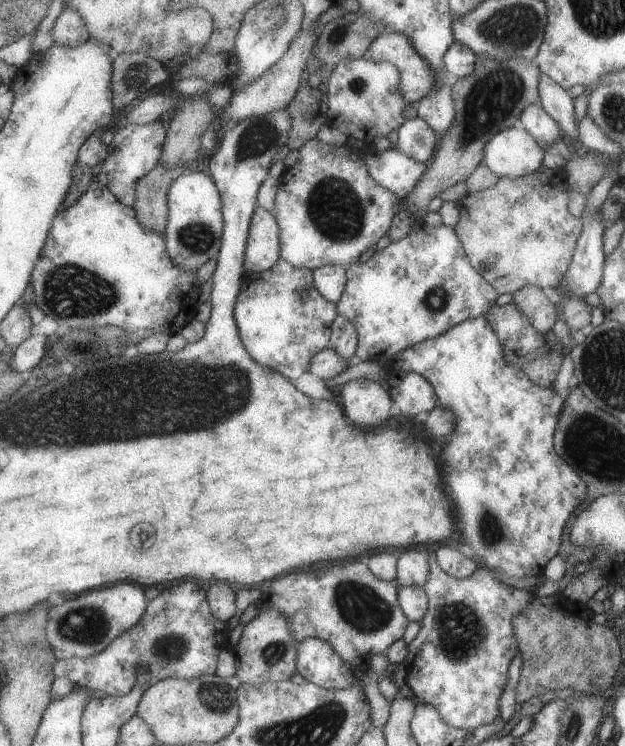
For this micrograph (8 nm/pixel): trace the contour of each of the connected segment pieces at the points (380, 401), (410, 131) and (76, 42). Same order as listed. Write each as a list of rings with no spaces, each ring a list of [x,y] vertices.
[[[353,379],[342,386],[342,403],[354,425],[374,429],[391,416],[394,398],[388,388],[377,381]]]
[[[407,119],[397,130],[397,134],[396,146],[401,152],[420,163],[428,163],[431,160],[438,136],[424,119]]]
[[[66,7],[52,33],[56,44],[65,48],[82,45],[92,37],[88,24],[84,24],[82,14],[75,7]]]

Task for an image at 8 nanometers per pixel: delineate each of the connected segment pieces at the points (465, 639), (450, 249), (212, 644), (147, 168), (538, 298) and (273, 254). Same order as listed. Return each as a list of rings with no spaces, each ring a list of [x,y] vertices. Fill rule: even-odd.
[[[433,553],[427,554],[428,575],[422,589],[428,603],[416,637],[407,644],[409,656],[399,666],[405,670],[402,680],[398,681],[399,696],[411,699],[415,706],[419,703],[435,706],[442,719],[451,726],[466,730],[476,729],[500,716],[497,702],[507,682],[507,666],[518,650],[512,618],[527,606],[533,593],[527,589],[505,585],[495,578],[497,571],[480,565],[465,578],[453,578],[441,570]]]
[[[421,221],[419,224],[414,225],[414,229],[409,233],[408,237],[397,242],[391,242],[384,249],[375,252],[369,260],[361,263],[357,261],[347,267],[347,269],[348,285],[343,298],[338,302],[339,313],[349,317],[349,320],[352,320],[357,326],[360,336],[358,351],[355,354],[357,360],[371,360],[382,366],[389,366],[388,362],[392,362],[395,354],[399,354],[402,350],[412,347],[418,342],[436,337],[438,334],[444,333],[447,329],[451,329],[452,326],[459,325],[461,321],[484,316],[496,302],[496,290],[480,276],[471,265],[471,262],[469,262],[469,258],[465,254],[464,247],[456,234],[455,228],[443,224],[433,227]]]
[[[185,581],[151,599],[144,617],[103,652],[84,659],[57,660],[54,673],[69,678],[74,686],[87,687],[96,696],[128,695],[144,667],[152,674],[153,685],[168,678],[194,679],[215,674],[221,650],[230,647],[226,639],[228,632],[227,623],[212,612],[207,590]]]
[[[161,120],[142,125],[128,123],[115,134],[109,145],[109,156],[104,163],[101,163],[96,179],[108,186],[122,203],[135,207],[138,186],[144,176],[160,165],[167,137],[168,131],[165,130],[165,124]]]
[[[522,286],[512,294],[512,302],[538,333],[549,335],[556,321],[556,308],[538,286]]]
[[[258,207],[248,238],[246,270],[248,274],[271,270],[282,257],[280,224],[274,212]]]

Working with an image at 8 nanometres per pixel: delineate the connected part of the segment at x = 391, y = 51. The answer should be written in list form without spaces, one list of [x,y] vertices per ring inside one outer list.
[[[393,30],[383,32],[370,46],[368,58],[375,62],[392,62],[402,76],[402,93],[409,104],[432,92],[434,76],[428,63],[416,53],[406,34]]]

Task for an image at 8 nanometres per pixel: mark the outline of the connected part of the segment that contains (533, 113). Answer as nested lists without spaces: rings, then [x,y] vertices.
[[[531,103],[521,111],[518,125],[531,135],[544,152],[553,149],[552,142],[559,139],[559,125],[538,104]]]

